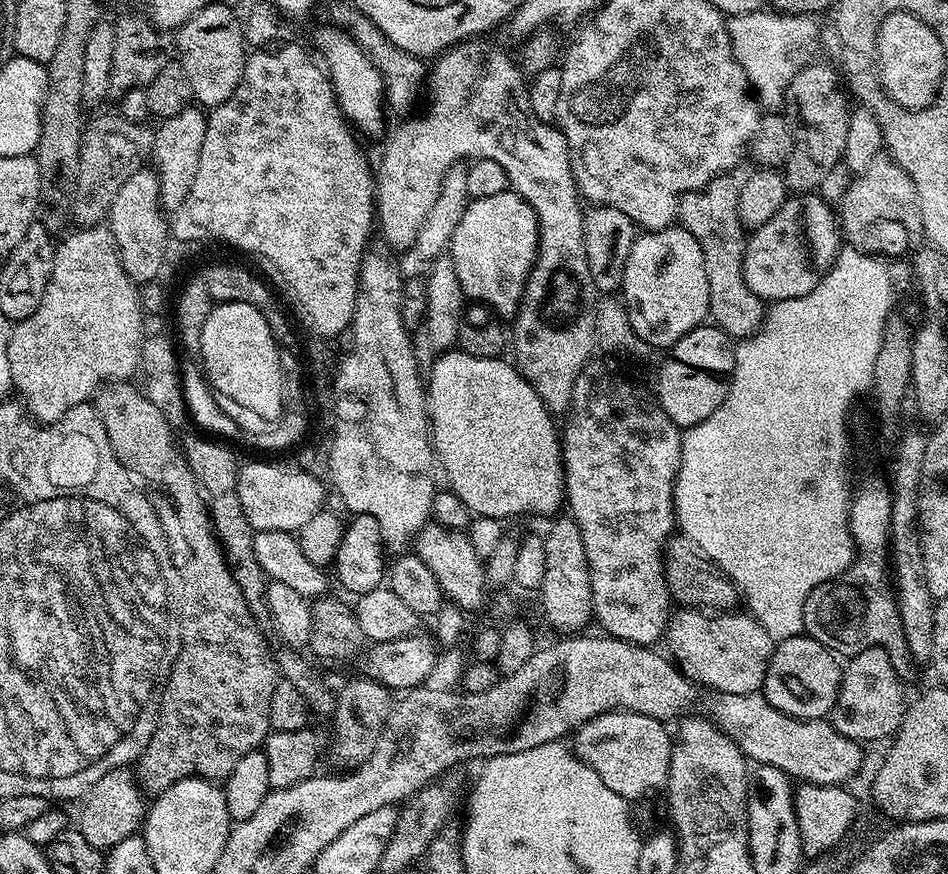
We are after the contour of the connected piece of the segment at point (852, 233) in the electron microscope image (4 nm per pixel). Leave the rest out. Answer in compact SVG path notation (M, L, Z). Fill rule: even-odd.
M876 155L844 191L844 197L838 202L838 223L843 239L870 256L889 258L902 255L907 248L915 249L924 236L924 227L918 190L914 190L910 174L906 174L891 156Z

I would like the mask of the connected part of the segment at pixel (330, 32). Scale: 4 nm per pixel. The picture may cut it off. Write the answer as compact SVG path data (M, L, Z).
M335 26L327 27L317 30L315 51L317 53L320 51L324 55L322 64L332 82L341 113L345 120L353 125L358 124L364 131L376 136L384 128L384 112L386 113L384 78L350 33Z

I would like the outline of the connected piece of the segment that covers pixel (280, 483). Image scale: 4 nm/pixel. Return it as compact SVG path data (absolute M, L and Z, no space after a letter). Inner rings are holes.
M252 460L249 464L240 464L238 498L256 532L278 530L295 533L325 507L324 484L320 479L319 475L308 470L303 472L300 468L283 468L280 464Z

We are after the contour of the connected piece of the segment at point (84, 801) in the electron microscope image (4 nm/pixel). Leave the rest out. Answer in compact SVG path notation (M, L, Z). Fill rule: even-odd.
M127 767L115 768L110 770L110 774L102 774L102 778L98 778L98 782L94 782L94 786L90 786L90 790L84 793L79 804L78 827L82 838L86 838L90 846L101 850L112 849L123 839L137 835L146 815L145 793Z

